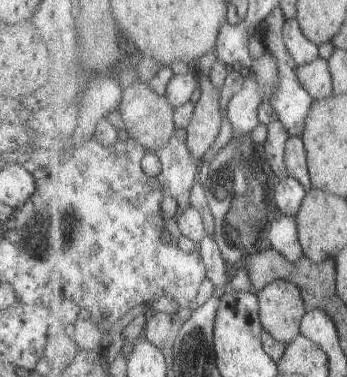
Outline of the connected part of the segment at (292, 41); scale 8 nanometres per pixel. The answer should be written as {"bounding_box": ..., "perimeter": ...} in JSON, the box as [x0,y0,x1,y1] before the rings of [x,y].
{"bounding_box":[284,18,321,66],"perimeter":[[[299,18],[288,20],[284,29],[287,45],[293,52],[297,63],[301,66],[309,65],[321,58],[320,45],[305,35]]]}

